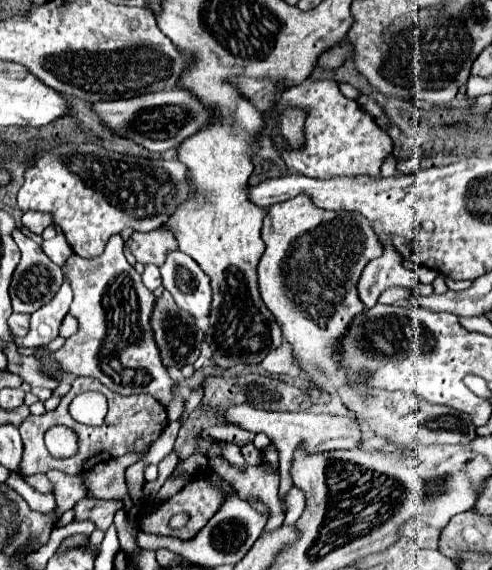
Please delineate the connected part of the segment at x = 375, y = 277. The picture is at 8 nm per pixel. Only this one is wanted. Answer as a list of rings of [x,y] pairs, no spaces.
[[[385,247],[383,255],[369,261],[361,273],[357,283],[357,295],[361,297],[363,305],[371,309],[379,295],[389,287],[407,287],[413,289],[417,285],[417,277],[413,271],[407,271],[401,263],[401,257],[395,249]]]

